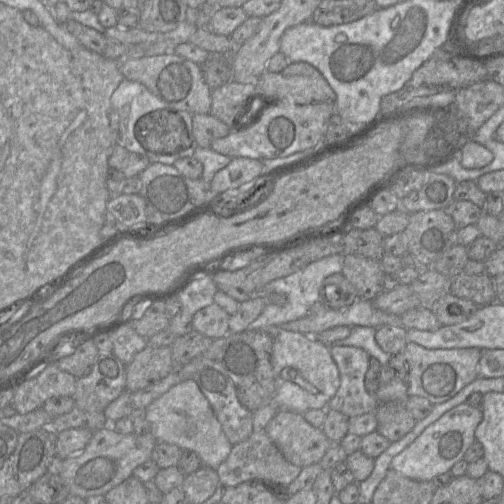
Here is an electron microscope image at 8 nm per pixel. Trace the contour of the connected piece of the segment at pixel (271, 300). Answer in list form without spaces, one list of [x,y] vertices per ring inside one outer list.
[[[256,293],[249,299],[240,302],[237,312],[230,315],[229,333],[243,332],[257,319],[268,304],[284,305],[286,296],[278,293]]]

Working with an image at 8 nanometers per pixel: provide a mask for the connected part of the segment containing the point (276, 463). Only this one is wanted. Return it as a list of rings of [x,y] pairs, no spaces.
[[[263,430],[253,432],[247,440],[234,445],[228,458],[218,467],[217,473],[220,485],[224,488],[250,482],[266,483],[266,486],[284,491],[300,475],[302,469],[288,462]]]

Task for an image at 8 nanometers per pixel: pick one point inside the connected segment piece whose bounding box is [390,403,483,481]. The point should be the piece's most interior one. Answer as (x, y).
(443, 443)

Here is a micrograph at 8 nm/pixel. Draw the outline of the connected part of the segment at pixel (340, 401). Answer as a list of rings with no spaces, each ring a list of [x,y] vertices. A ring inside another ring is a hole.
[[[353,346],[330,347],[340,375],[340,386],[329,401],[327,410],[336,410],[348,418],[374,412],[379,405],[375,393],[365,388],[365,375],[370,356],[361,348]]]

